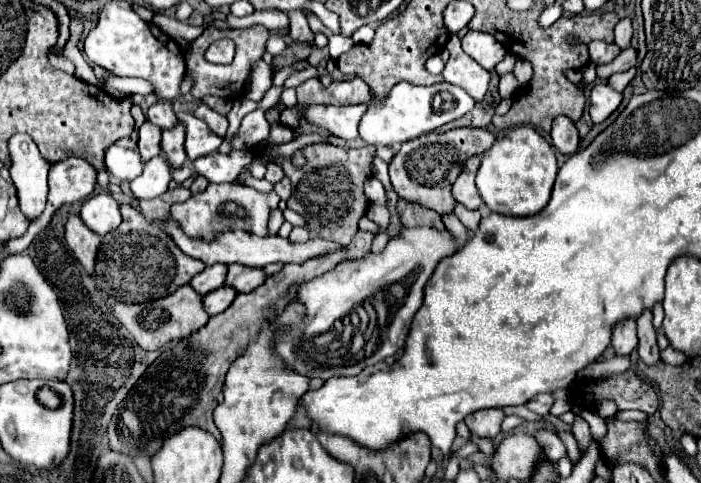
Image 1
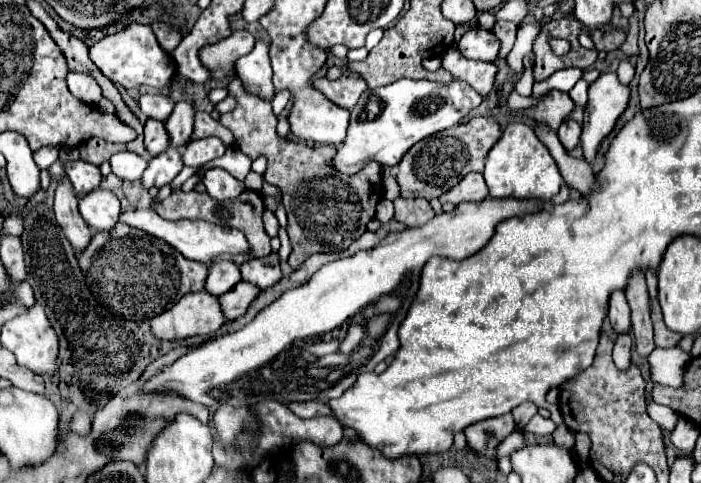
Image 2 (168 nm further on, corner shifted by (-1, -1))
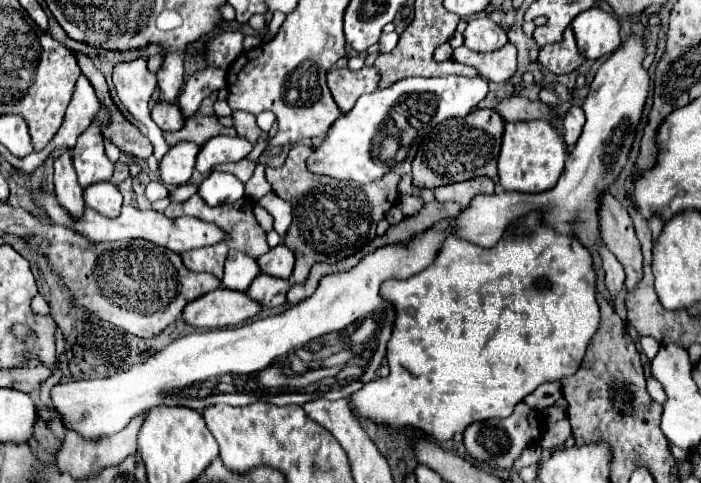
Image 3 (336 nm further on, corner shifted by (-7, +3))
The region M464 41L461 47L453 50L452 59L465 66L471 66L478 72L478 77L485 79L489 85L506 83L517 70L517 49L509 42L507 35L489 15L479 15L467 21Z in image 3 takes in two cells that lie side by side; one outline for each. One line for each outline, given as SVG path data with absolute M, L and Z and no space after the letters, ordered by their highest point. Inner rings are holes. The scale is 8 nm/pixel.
M479 15L467 23L465 32L462 33L463 45L471 51L478 53L497 51L509 42L507 35L489 15Z
M508 42L503 48L487 53L469 50L465 45L453 50L452 59L465 66L471 66L478 72L478 77L485 79L489 85L506 83L517 70L517 49Z

